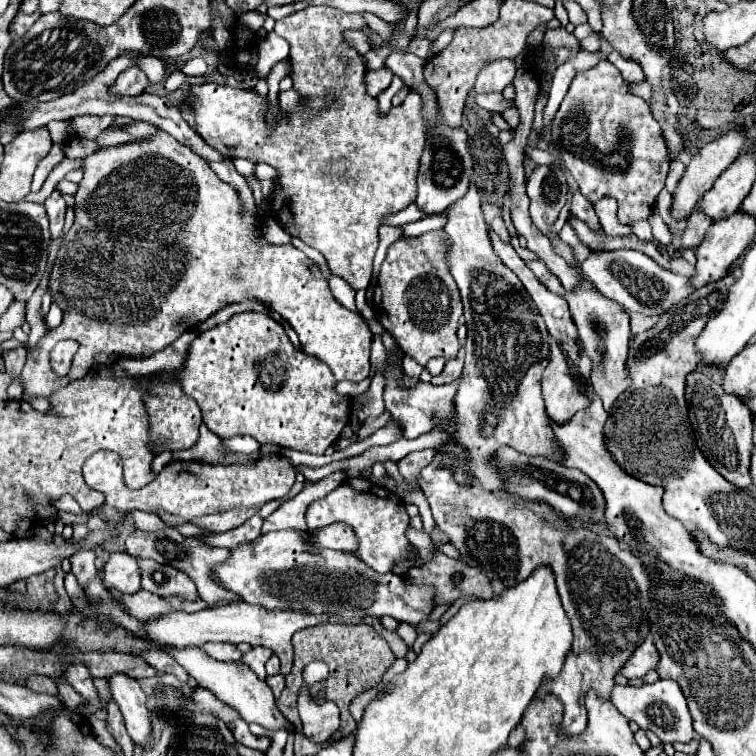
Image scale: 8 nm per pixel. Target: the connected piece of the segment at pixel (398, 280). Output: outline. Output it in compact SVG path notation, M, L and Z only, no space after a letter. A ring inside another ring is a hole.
M435 230L418 237L401 237L387 250L379 272L375 318L397 340L399 348L425 366L431 358L455 358L459 350L457 324L463 316L457 284L447 268L447 234Z

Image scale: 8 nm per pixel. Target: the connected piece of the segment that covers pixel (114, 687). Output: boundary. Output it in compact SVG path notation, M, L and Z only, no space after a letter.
M113 674L109 678L111 684L111 696L119 704L123 716L125 716L125 726L135 742L137 748L147 750L151 744L151 718L147 710L147 696L133 680L131 676L125 674Z

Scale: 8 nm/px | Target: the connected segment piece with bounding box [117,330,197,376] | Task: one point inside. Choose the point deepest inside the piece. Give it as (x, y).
(171, 359)

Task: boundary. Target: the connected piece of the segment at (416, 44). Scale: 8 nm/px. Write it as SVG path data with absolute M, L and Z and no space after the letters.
M415 38L411 46L407 46L407 50L413 54L417 54L420 58L427 56L427 50L433 46L433 42L427 42L427 40L421 40L421 38Z

